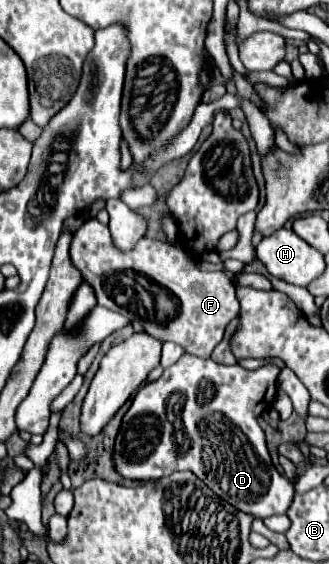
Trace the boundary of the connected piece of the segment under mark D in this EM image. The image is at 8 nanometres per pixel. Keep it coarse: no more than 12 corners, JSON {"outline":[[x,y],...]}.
{"outline":[[183,354],[135,394],[117,472],[191,470],[261,520],[293,484],[257,418],[277,366]]}

